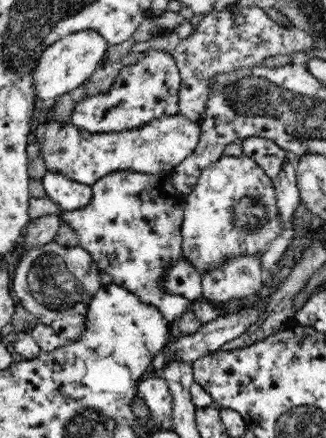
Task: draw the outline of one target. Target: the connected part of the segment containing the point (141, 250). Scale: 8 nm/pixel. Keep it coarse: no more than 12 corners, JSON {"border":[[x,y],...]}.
{"border":[[113,171],[60,211],[111,282],[170,328],[182,256],[172,171]]}

